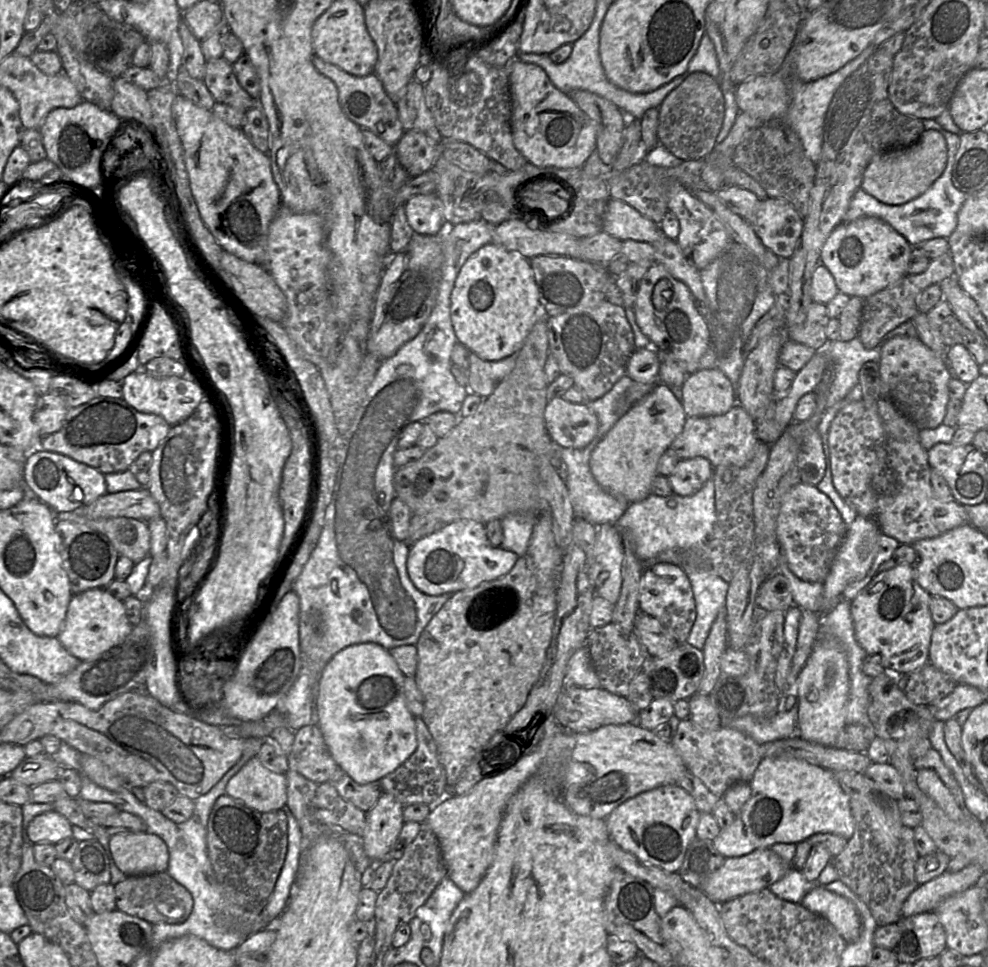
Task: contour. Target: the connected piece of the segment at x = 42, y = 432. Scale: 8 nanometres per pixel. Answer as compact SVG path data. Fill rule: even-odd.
M53 393L39 395L34 412L34 423L40 437L59 431L68 410L59 396Z

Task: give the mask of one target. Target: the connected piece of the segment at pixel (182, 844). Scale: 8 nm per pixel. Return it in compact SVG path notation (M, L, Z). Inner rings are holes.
M251 737L245 743L243 754L239 761L231 767L226 774L214 785L206 794L194 801L194 812L191 818L182 823L175 823L160 811L149 808L140 802L131 792L129 787L123 787L118 791L110 791L93 783L83 772L80 765L80 754L73 747L61 741L58 751L52 755L54 759L63 767L76 770L81 777L81 789L79 799L92 802L104 802L114 805L119 811L131 813L139 817L146 826L146 832L160 837L167 846L169 853L168 867L166 873L177 883L188 890L192 896L193 908L187 920L181 924L157 923L152 924L152 946L158 948L165 941L191 935L206 941L209 945L224 951L229 951L239 946L246 936L240 931L242 922L249 922L251 929L263 930L269 922L262 914L254 915L245 911L227 899L223 888L217 882L210 860L207 854L206 835L207 823L210 812L215 801L221 795L226 794L225 789L229 780L246 764L246 762L256 756L261 745L266 739ZM231 916L237 919L238 923L231 924Z

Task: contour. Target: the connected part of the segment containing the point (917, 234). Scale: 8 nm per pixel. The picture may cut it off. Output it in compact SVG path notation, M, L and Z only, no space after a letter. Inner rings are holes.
M936 119L922 121L925 130L938 131L946 141L948 153L947 164L941 176L925 193L902 205L884 204L872 197L861 187L851 199L843 222L851 222L861 217L879 218L901 234L913 247L930 239L948 239L951 236L957 226L958 213L968 197L968 195L958 190L953 184L953 165L959 149L960 137L959 134L945 130L937 123Z

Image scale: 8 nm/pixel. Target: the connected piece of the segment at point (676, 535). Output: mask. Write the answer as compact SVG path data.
M713 477L690 496L672 493L669 496L649 494L645 499L629 503L615 523L623 539L628 539L642 562L653 562L663 551L673 548L690 549L705 541L716 520Z

